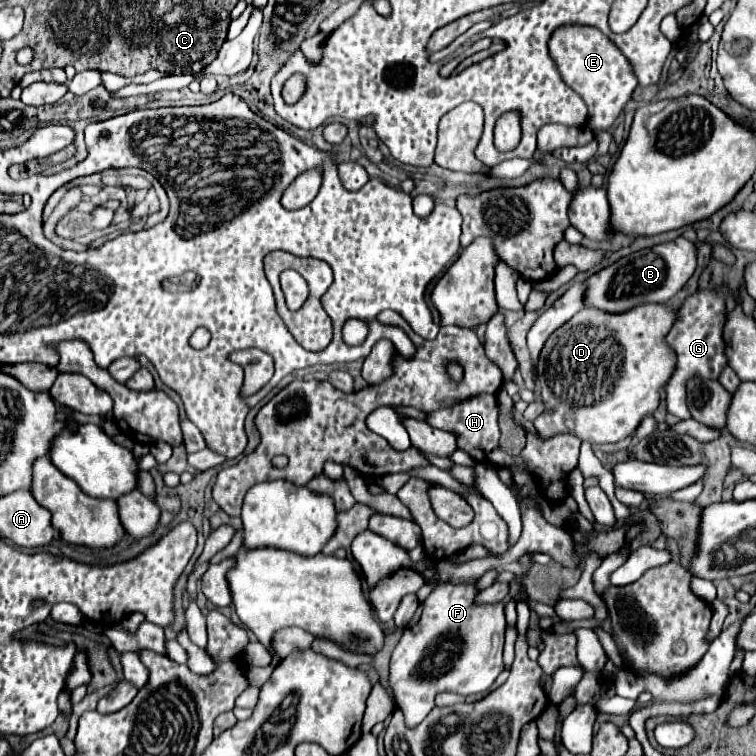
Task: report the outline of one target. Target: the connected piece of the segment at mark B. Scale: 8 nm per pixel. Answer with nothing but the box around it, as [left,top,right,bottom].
[583,237,695,313]

